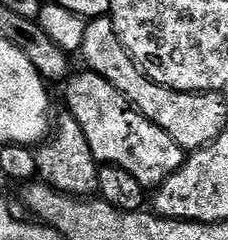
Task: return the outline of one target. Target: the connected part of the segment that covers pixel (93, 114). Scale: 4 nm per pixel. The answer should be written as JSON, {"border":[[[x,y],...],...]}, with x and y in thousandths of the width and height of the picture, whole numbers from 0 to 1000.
{"border":[[[386,292],[307,313],[285,367],[285,433],[298,479],[320,483],[364,525],[364,563],[382,571],[382,608],[399,608],[399,642],[417,642],[430,688],[500,683],[557,725],[575,725],[640,792],[684,792],[706,779],[768,708],[807,692],[820,638],[807,617],[732,558],[732,542],[697,542],[680,508],[627,492],[627,475],[592,463],[469,342],[469,325],[434,325],[434,308]]]}

